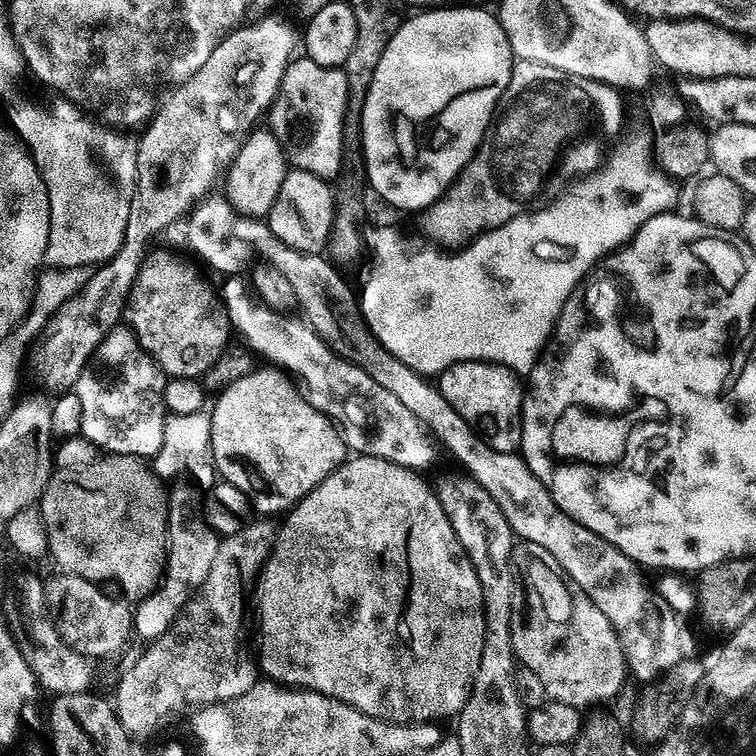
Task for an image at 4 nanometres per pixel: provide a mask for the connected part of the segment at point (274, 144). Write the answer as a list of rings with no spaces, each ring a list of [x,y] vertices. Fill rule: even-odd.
[[[253,130],[244,139],[244,145],[236,151],[236,156],[226,169],[223,195],[234,211],[242,216],[264,218],[282,190],[282,182],[290,171],[290,165],[284,158],[284,151],[271,130]]]

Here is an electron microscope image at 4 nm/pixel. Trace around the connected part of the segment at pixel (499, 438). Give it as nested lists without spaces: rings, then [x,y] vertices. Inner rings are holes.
[[[463,360],[457,364],[451,364],[448,369],[441,372],[438,377],[438,387],[440,392],[454,406],[454,410],[468,425],[475,430],[494,450],[503,452],[514,452],[520,446],[520,412],[524,409],[525,389],[520,388],[521,377],[517,373],[510,371],[501,364],[491,364],[488,360]]]

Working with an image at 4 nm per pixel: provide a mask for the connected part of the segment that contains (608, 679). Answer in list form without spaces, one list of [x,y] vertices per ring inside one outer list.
[[[540,558],[537,564],[528,564],[522,578],[522,596],[528,607],[528,616],[513,615],[511,619],[512,655],[523,667],[529,668],[544,687],[545,697],[549,701],[557,700],[581,709],[583,704],[592,702],[600,706],[603,700],[616,696],[626,677],[624,655],[620,649],[614,630],[604,614],[590,602],[580,608],[579,599],[572,600],[573,589],[559,568],[547,559]]]

